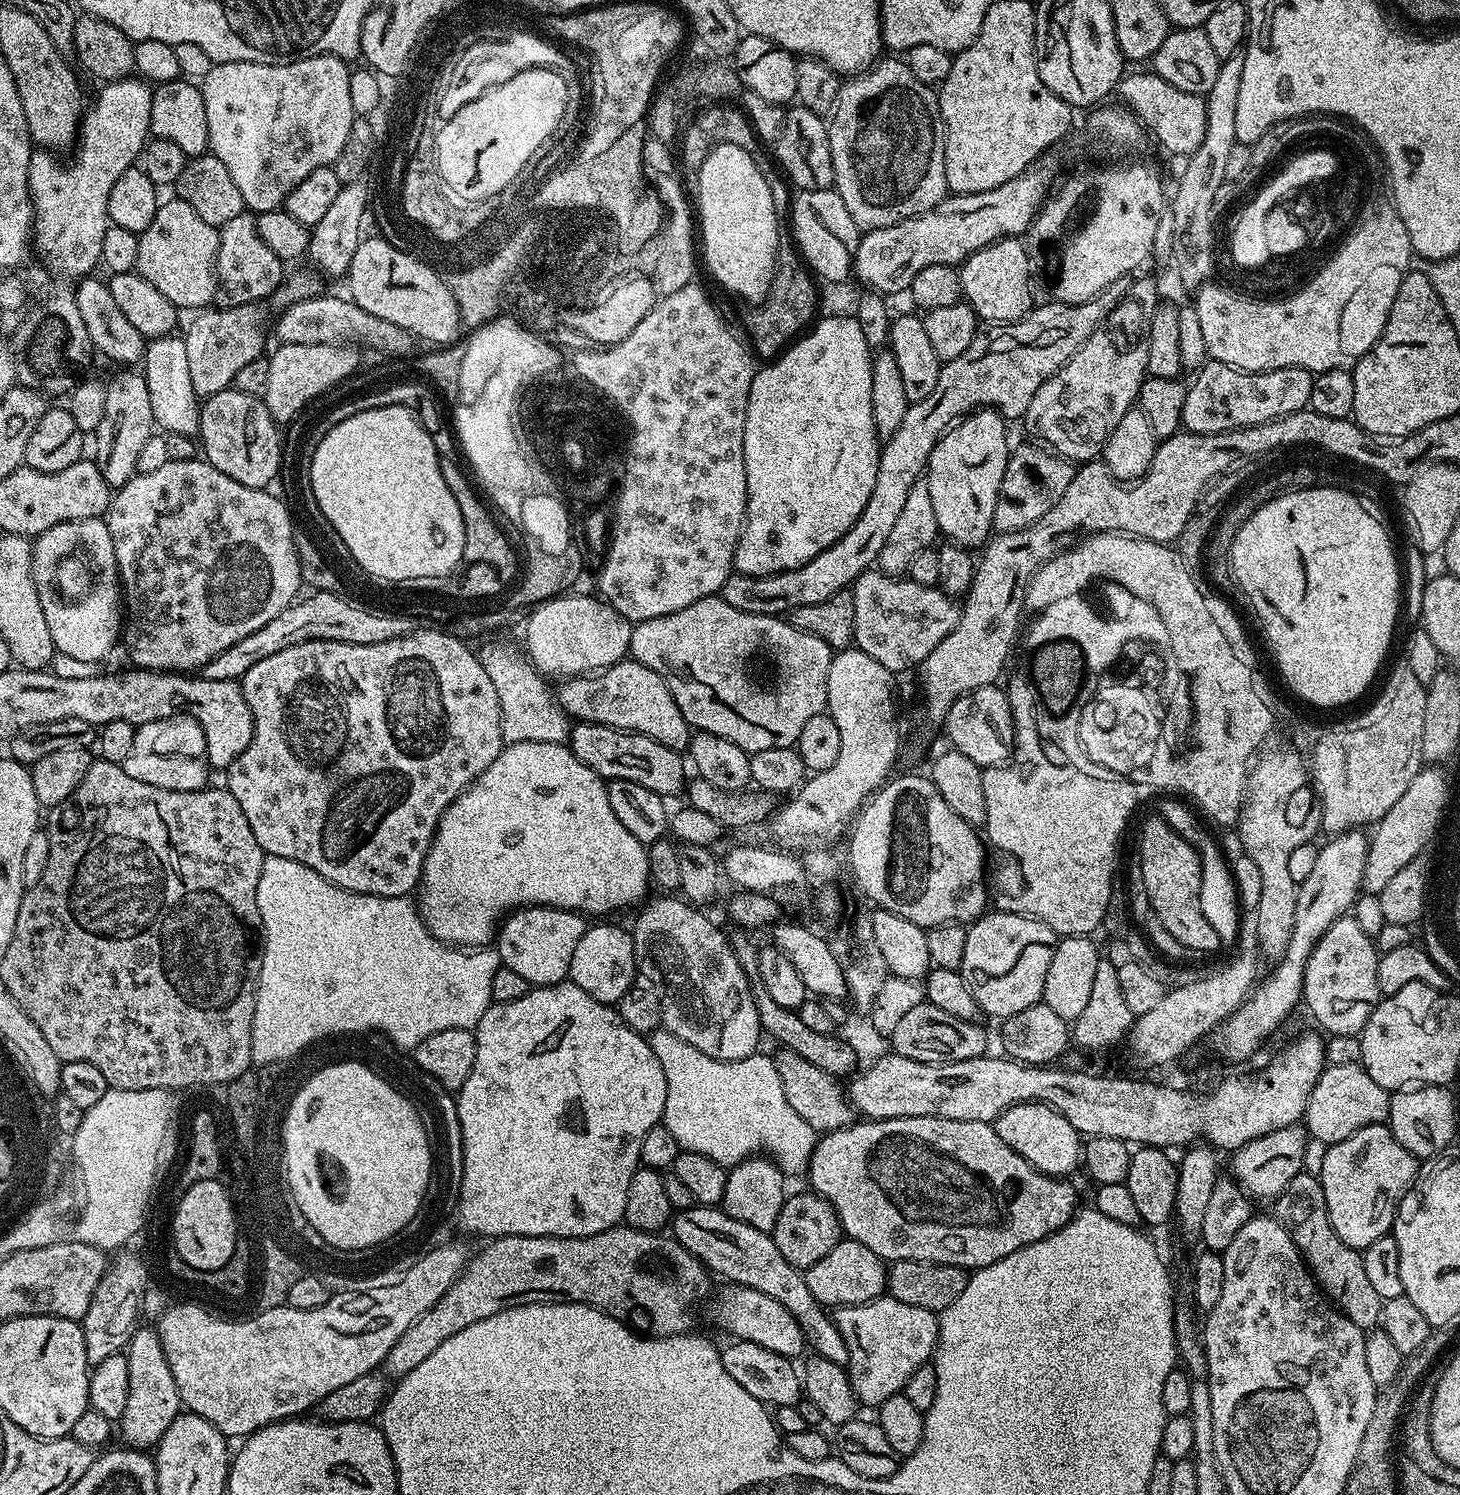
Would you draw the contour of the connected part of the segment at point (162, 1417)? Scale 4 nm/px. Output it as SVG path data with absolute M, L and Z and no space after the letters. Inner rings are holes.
M137 1327L128 1342L126 1355L130 1366L130 1390L126 1394L126 1410L122 1410L122 1418L118 1421L118 1436L133 1450L148 1450L160 1443L162 1434L166 1434L166 1429L170 1427L170 1422L174 1422L174 1418L182 1411L178 1386L174 1382L174 1374L170 1374L170 1362L166 1362L160 1334L155 1327Z

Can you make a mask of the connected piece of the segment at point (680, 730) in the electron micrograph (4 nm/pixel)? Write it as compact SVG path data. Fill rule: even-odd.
M625 658L609 668L603 669L599 674L585 674L574 676L563 681L558 688L558 699L564 711L573 721L585 720L591 724L601 724L611 728L620 728L624 732L641 732L658 742L662 746L684 750L688 747L690 729L686 718L682 718L682 710L678 710L678 702L674 702L674 694L666 686L666 682L654 670L642 666L637 660Z

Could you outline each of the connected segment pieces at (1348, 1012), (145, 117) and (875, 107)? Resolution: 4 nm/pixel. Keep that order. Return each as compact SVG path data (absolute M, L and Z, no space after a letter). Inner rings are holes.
M1351 915L1343 916L1314 946L1314 950L1308 959L1308 965L1304 971L1303 1003L1308 1003L1312 1016L1332 1036L1359 1037L1361 1030L1366 1026L1370 1014L1376 1009L1382 999L1382 993L1378 986L1378 962L1381 953L1377 952L1373 937L1368 936L1358 926L1358 922Z
M129 78L114 80L103 85L104 88L96 96L92 105L87 105L83 113L78 143L75 145L76 157L69 164L62 161L48 150L33 151L30 158L28 189L31 191L34 221L34 246L44 254L48 254L49 267L64 276L87 277L100 264L102 239L110 226L108 204L110 191L114 183L126 170L139 161L140 152L150 139L150 104L152 88L143 79Z
M877 59L867 72L853 75L841 83L840 97L827 121L830 158L834 162L834 190L842 202L846 202L846 210L850 210L850 218L854 218L861 233L926 214L949 195L944 165L944 119L940 117L937 89L918 82L903 59L884 59Z

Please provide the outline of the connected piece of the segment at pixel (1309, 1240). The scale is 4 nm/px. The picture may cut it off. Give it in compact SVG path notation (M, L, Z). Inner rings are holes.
M1316 1202L1301 1218L1300 1225L1294 1228L1294 1239L1300 1255L1304 1257L1304 1263L1308 1265L1308 1271L1316 1277L1321 1289L1331 1297L1335 1307L1360 1328L1375 1329L1380 1323L1380 1311L1384 1301L1378 1298L1377 1292L1368 1281L1360 1252L1346 1246L1346 1242L1342 1242L1342 1238L1334 1234L1334 1226L1330 1226L1330 1218L1323 1203Z

